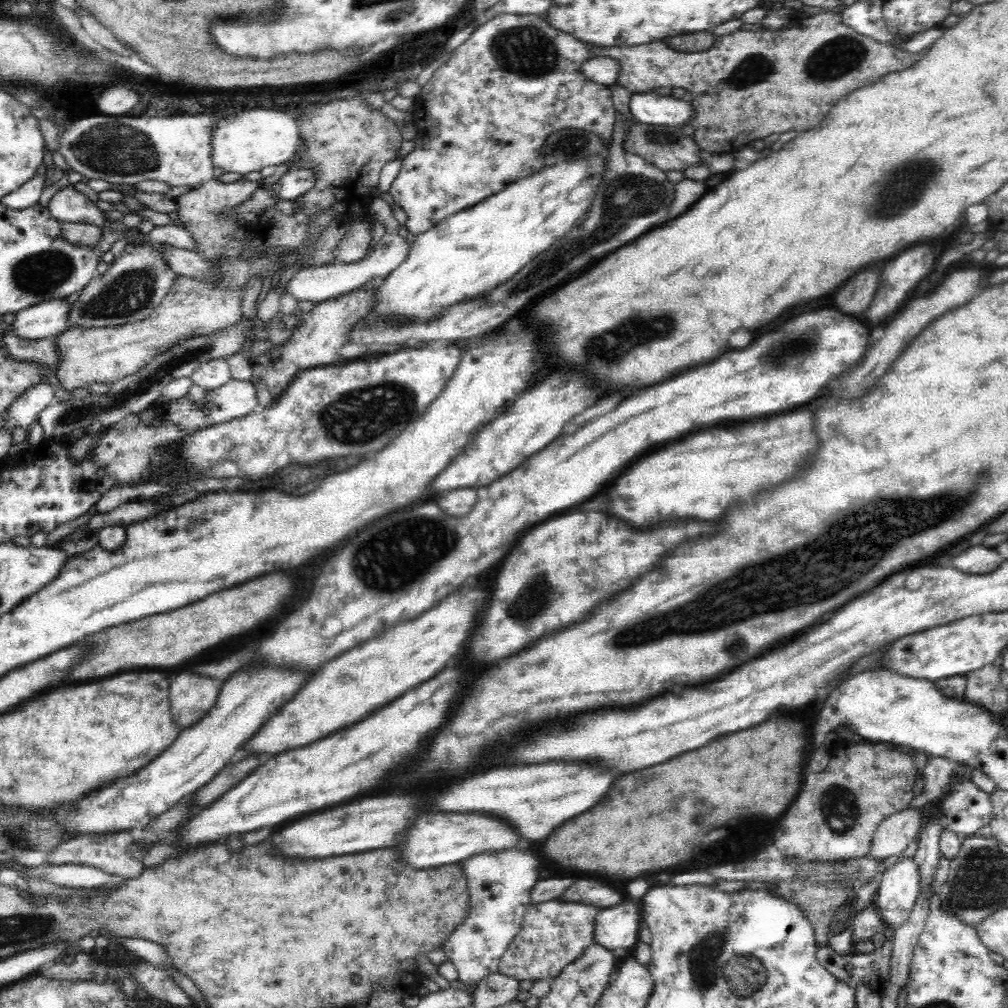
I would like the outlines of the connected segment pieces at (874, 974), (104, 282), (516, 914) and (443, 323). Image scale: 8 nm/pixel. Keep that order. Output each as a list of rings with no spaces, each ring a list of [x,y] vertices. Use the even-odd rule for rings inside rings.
[[[890,939],[881,949],[873,953],[853,954],[842,958],[827,946],[819,947],[816,953],[818,962],[840,982],[855,989],[858,983],[868,983],[879,995],[889,981],[889,962],[891,957]]]
[[[151,246],[135,247],[130,254],[124,252],[104,274],[94,276],[82,289],[79,301],[72,304],[69,326],[114,327],[148,318],[162,302],[175,276]]]
[[[528,844],[526,848],[516,848],[516,850],[510,850],[510,852],[500,852],[500,854],[494,852],[478,854],[478,856],[460,862],[468,881],[470,910],[466,914],[466,920],[450,934],[450,938],[448,938],[448,942],[446,942],[442,950],[448,955],[448,960],[453,962],[457,968],[459,980],[462,982],[475,986],[477,981],[481,981],[482,978],[497,972],[502,955],[508,950],[508,946],[510,946],[510,943],[516,938],[516,934],[522,928],[524,915],[531,903],[531,888],[538,880],[538,872],[536,870],[540,866],[539,860],[536,846],[532,850],[530,844]]]
[[[619,111],[614,113],[614,128],[612,130],[612,143],[605,158],[606,170],[604,178],[598,185],[589,211],[586,213],[583,223],[571,230],[556,241],[548,250],[539,254],[534,260],[530,260],[514,278],[500,284],[490,294],[458,302],[444,310],[442,318],[434,323],[417,323],[416,325],[400,325],[400,323],[366,323],[366,320],[358,322],[350,332],[350,342],[368,346],[370,342],[380,344],[396,344],[404,342],[408,338],[418,340],[477,340],[480,336],[486,337],[493,334],[496,327],[500,328],[502,322],[510,320],[518,314],[528,302],[532,302],[536,296],[542,296],[552,286],[562,284],[568,280],[570,274],[582,270],[590,262],[596,262],[610,254],[614,248],[622,248],[636,238],[640,238],[644,232],[656,228],[658,224],[668,221],[668,212],[672,208],[672,202],[676,198],[676,183],[670,182],[666,173],[658,170],[652,163],[646,162],[637,154],[632,154],[621,147],[624,135],[624,116]]]

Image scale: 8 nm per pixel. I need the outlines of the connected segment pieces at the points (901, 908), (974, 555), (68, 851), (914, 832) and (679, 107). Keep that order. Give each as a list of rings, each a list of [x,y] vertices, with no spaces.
[[[904,858],[889,865],[882,873],[873,906],[881,922],[898,930],[910,918],[919,896],[919,874],[912,858]]]
[[[974,546],[962,552],[960,556],[954,556],[954,568],[968,574],[986,574],[996,570],[1004,563],[1002,556],[993,548],[982,548]]]
[[[118,832],[116,834],[102,834],[102,836],[76,836],[58,846],[54,852],[48,852],[47,860],[54,865],[62,863],[80,863],[92,865],[104,872],[130,878],[138,876],[145,867],[140,859],[131,854],[131,844],[134,844],[134,832]]]
[[[908,807],[883,820],[874,832],[868,855],[884,860],[900,856],[920,834],[926,818],[925,807]]]
[[[653,91],[632,93],[630,112],[640,124],[680,127],[683,122],[689,122],[692,104],[672,96],[659,96]]]

